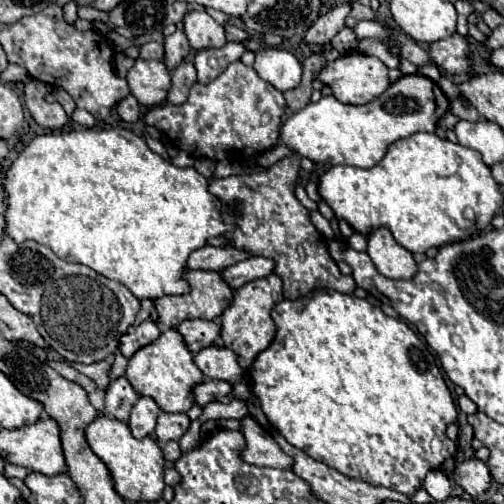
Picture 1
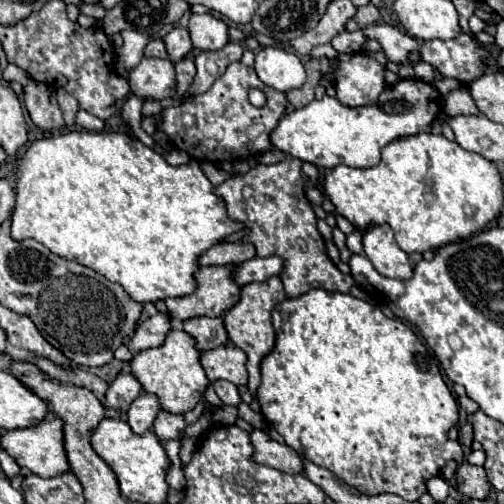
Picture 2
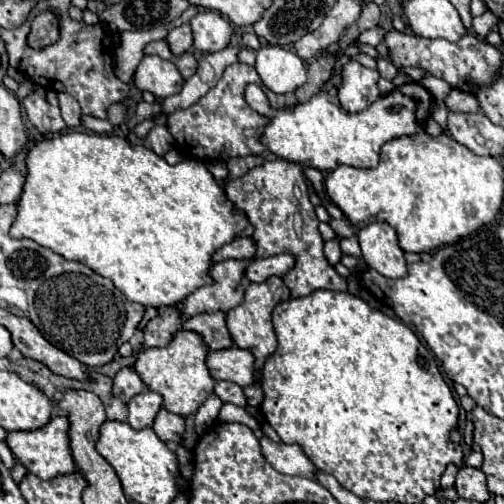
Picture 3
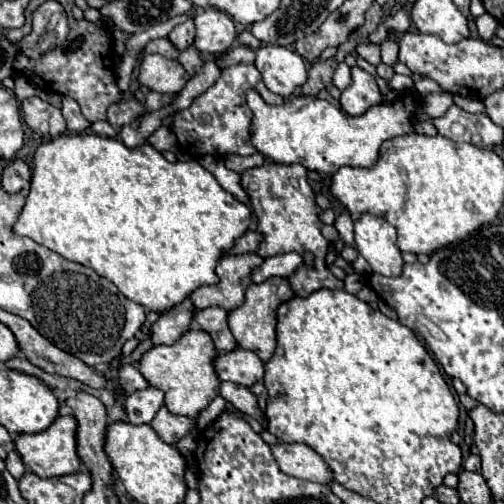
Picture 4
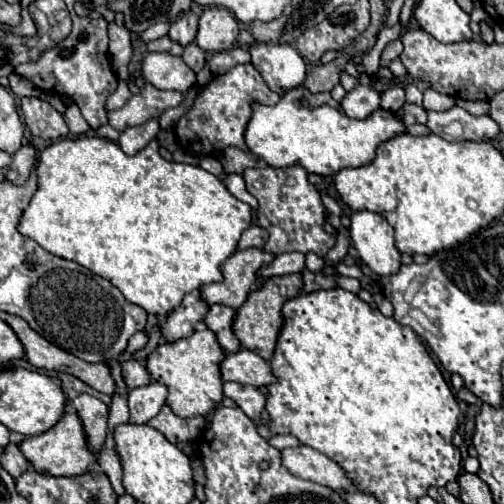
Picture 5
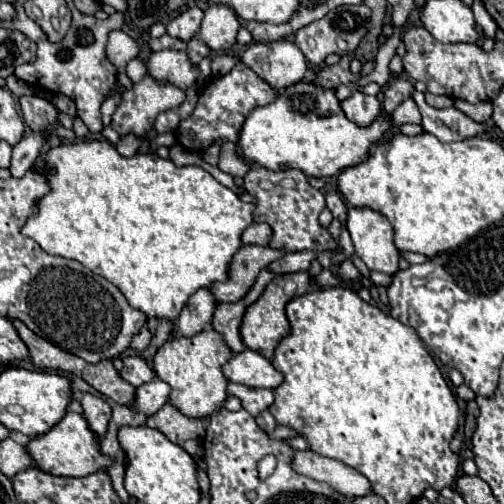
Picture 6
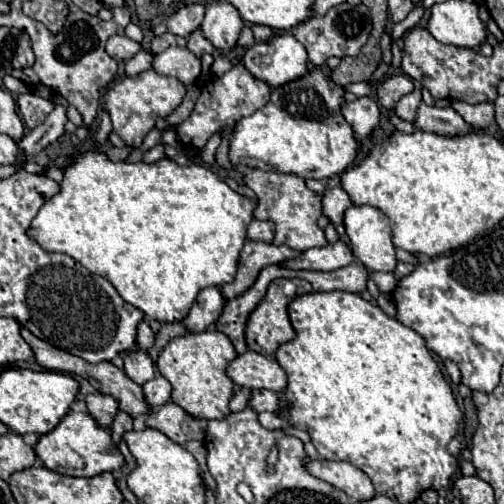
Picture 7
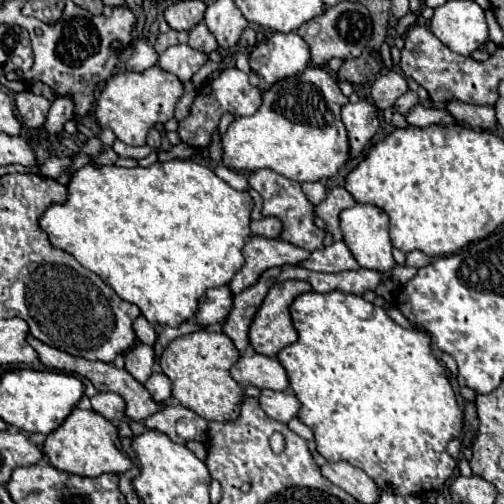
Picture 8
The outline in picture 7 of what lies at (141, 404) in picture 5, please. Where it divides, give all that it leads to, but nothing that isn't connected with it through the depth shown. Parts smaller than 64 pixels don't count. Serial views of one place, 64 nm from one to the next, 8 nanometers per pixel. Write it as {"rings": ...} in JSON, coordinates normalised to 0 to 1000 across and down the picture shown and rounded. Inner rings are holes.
{"rings":[[[310,746],[298,758],[290,758],[282,774],[286,774],[286,794],[302,813],[337,798],[337,758],[321,746]]]}

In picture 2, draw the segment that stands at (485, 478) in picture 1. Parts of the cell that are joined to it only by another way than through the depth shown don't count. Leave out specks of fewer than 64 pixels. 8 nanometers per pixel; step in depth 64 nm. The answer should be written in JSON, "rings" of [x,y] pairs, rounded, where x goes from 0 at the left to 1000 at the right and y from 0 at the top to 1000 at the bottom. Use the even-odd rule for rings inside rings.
{"rings":[[[917,917],[909,925],[905,964],[929,988],[964,988],[972,976],[972,960],[968,960],[960,925],[940,925],[933,917]]]}

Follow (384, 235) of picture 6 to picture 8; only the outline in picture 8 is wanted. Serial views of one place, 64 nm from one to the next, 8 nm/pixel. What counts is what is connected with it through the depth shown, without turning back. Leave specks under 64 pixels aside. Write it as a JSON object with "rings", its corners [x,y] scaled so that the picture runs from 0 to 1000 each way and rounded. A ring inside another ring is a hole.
{"rings":[[[706,405],[706,409],[675,421],[675,452],[683,464],[687,488],[694,492],[694,500],[702,504],[706,520],[718,532],[746,536],[758,544],[778,540],[786,520],[778,512],[778,484],[774,484],[774,468],[770,468],[770,425],[762,417],[734,409],[734,405]]]}

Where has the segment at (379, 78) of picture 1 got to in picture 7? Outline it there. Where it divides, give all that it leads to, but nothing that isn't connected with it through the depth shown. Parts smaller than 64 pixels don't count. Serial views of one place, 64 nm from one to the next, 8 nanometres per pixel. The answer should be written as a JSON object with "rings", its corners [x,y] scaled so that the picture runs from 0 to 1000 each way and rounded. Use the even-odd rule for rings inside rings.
{"rings":[[[730,190],[706,194],[702,202],[683,202],[679,226],[683,226],[687,242],[702,254],[702,266],[714,278],[734,270],[734,262],[750,250],[750,238],[754,238],[754,214],[750,214],[746,198],[730,194]]]}

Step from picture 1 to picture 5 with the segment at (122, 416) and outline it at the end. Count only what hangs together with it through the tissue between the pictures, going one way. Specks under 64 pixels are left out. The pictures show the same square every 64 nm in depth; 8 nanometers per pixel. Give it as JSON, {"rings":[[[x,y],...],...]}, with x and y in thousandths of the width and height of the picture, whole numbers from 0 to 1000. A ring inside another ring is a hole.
{"rings":[[[254,714],[242,722],[242,746],[246,746],[246,758],[258,774],[298,762],[298,746],[294,746],[290,730],[270,714]]]}

